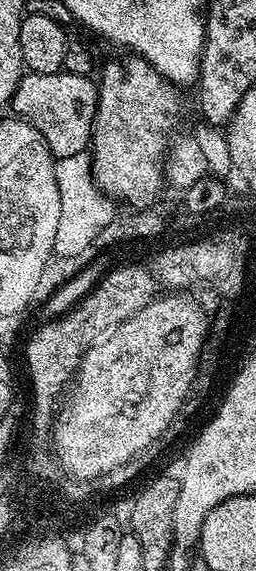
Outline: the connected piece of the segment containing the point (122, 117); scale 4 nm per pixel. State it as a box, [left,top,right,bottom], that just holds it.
[88,57,182,209]

